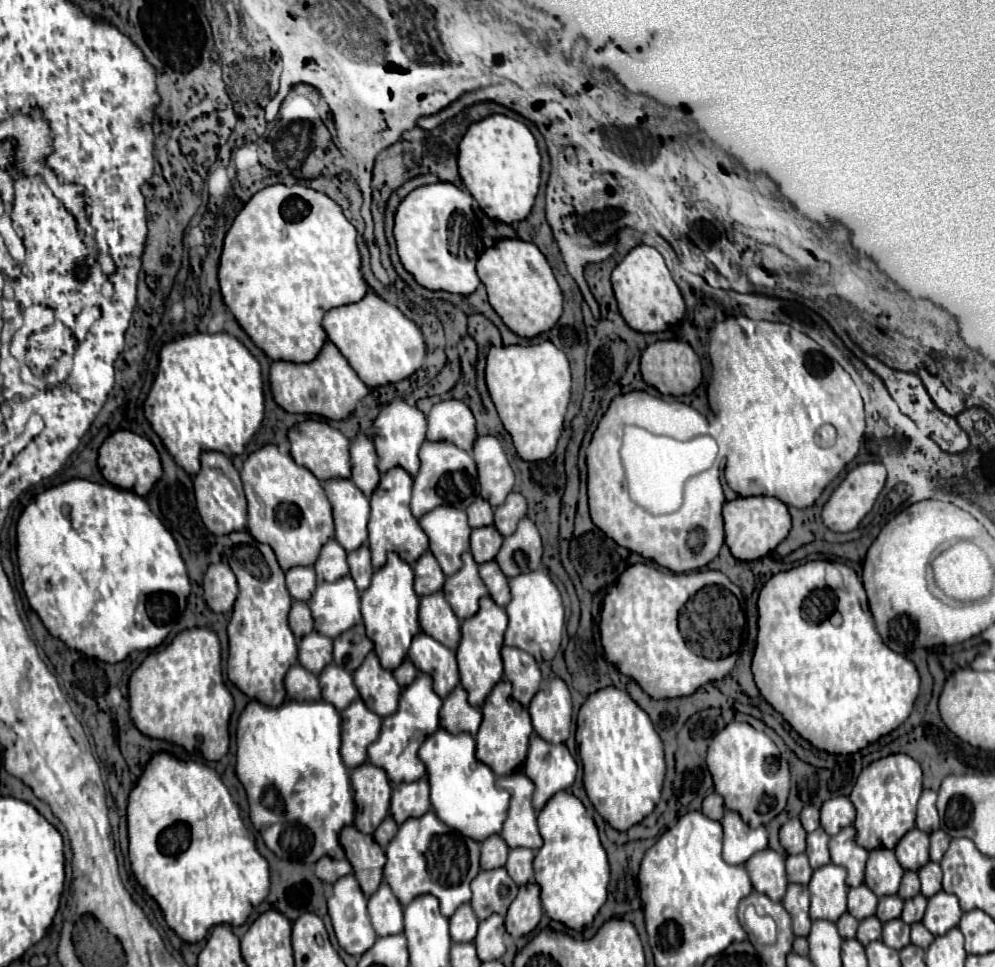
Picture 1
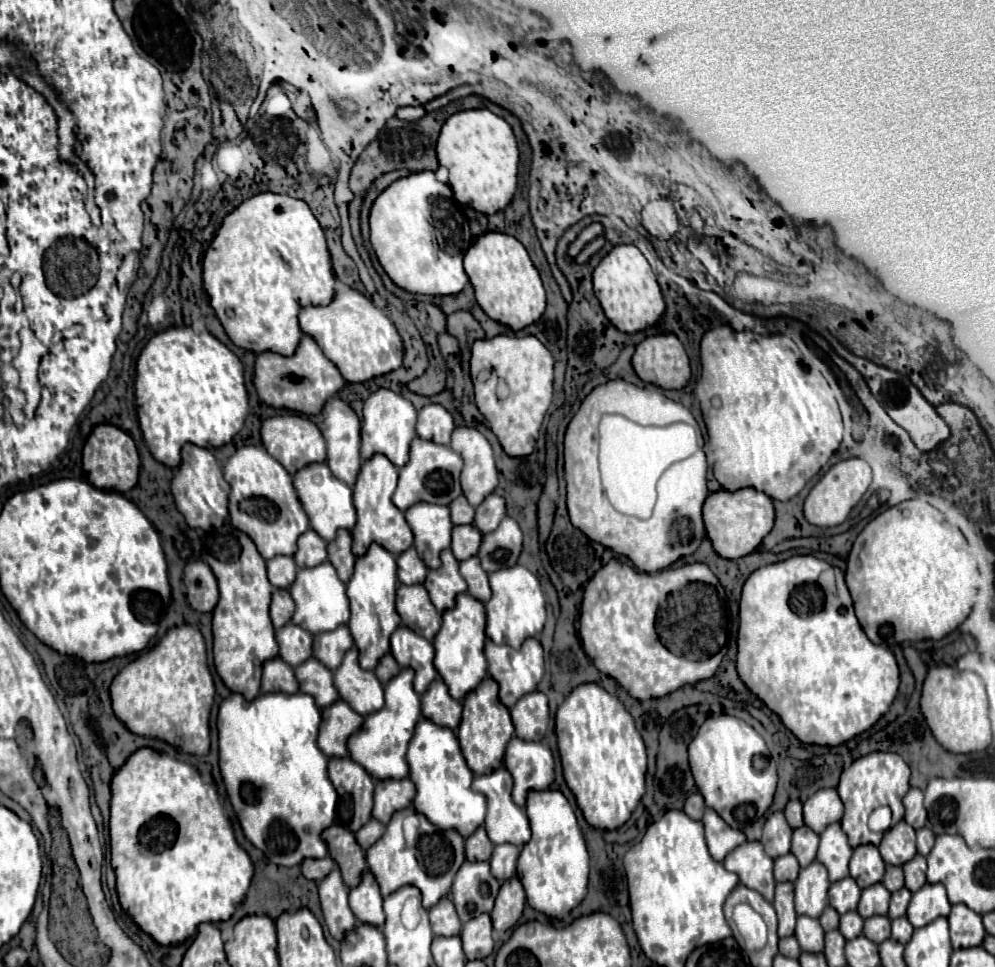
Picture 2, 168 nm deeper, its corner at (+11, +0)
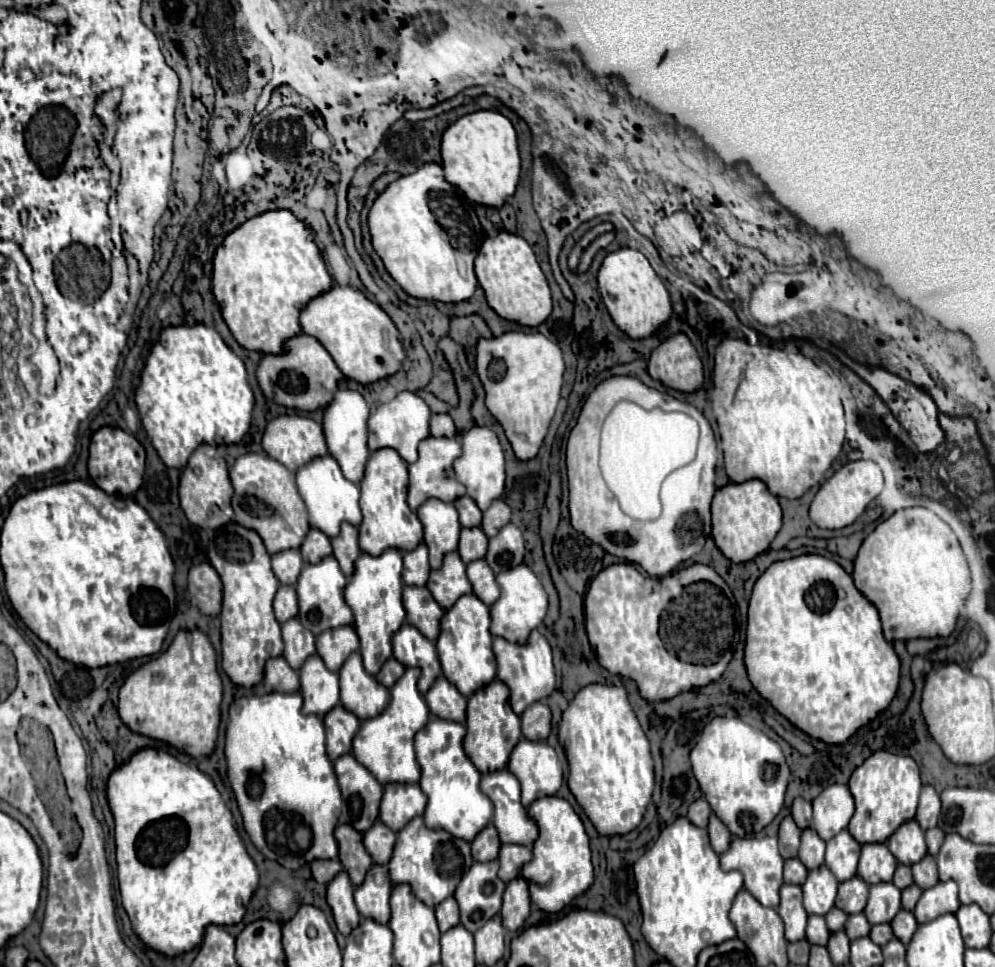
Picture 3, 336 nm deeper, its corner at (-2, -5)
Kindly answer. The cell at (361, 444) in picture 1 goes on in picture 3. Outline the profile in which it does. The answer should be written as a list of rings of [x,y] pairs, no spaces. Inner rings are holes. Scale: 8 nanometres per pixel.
[[[338,390],[334,392],[332,402],[324,408],[324,418],[322,418],[322,428],[324,428],[324,438],[326,438],[326,446],[330,456],[338,462],[342,474],[350,480],[350,482],[360,482],[364,476],[364,468],[368,462],[368,422],[370,416],[370,408],[366,404],[366,400],[362,398],[360,392],[356,390]]]

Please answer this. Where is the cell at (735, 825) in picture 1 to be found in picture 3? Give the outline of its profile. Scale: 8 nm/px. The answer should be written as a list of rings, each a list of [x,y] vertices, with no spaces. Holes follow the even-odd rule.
[[[714,814],[710,816],[710,822],[708,822],[708,836],[710,836],[710,844],[714,846],[716,854],[722,854],[722,852],[728,850],[728,846],[730,846],[730,832],[720,822],[720,818],[714,816]]]

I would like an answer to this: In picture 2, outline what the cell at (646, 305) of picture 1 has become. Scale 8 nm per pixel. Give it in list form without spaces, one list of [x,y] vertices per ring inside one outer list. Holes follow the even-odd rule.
[[[617,245],[593,271],[595,295],[607,319],[623,333],[637,333],[655,325],[665,313],[665,299],[645,255],[635,245]]]

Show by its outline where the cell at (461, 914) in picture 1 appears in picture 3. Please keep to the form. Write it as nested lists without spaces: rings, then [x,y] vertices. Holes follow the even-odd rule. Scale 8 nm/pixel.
[[[454,896],[446,898],[446,902],[440,902],[434,910],[436,910],[436,920],[438,920],[438,926],[440,926],[440,932],[446,932],[446,930],[460,924],[458,904],[456,904]]]

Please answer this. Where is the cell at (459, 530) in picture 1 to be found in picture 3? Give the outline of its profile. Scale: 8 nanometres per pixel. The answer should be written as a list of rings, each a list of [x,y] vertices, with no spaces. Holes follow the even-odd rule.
[[[428,498],[416,510],[416,514],[424,526],[424,544],[428,546],[430,552],[430,568],[438,570],[442,566],[444,554],[454,552],[458,548],[460,536],[458,512],[452,504]]]

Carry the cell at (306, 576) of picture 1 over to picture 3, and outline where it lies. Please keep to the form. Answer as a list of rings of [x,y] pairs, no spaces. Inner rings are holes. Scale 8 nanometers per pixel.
[[[282,550],[278,554],[272,554],[272,572],[280,580],[280,584],[296,584],[300,572],[302,572],[302,556],[300,550]]]

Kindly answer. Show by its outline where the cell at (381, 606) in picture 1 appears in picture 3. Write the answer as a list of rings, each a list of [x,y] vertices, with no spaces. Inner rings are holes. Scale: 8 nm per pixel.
[[[386,550],[380,556],[362,552],[354,564],[354,578],[350,578],[344,588],[344,600],[354,614],[354,630],[360,638],[364,668],[370,676],[376,676],[382,664],[392,656],[392,634],[406,618],[402,606],[402,552]]]

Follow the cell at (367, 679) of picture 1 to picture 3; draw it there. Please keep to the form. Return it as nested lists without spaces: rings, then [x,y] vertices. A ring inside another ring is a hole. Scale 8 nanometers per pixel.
[[[356,650],[338,670],[338,680],[342,682],[342,706],[350,710],[358,720],[378,716],[388,704],[388,688],[378,684],[374,676],[366,674],[362,666],[362,656]]]

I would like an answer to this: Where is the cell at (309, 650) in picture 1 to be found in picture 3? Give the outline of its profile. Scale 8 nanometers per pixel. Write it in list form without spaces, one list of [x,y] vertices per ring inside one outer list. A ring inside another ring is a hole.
[[[290,618],[290,622],[282,624],[282,638],[284,638],[284,652],[282,656],[294,670],[298,670],[304,660],[316,652],[316,636],[306,630],[298,618]]]

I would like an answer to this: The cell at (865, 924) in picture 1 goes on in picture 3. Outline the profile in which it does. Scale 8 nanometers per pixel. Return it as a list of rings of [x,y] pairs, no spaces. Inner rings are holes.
[[[860,912],[860,914],[852,914],[852,916],[848,916],[848,920],[846,920],[846,926],[844,926],[844,930],[846,930],[846,936],[850,938],[850,940],[856,940],[856,938],[862,938],[862,936],[868,936],[870,934],[870,922],[866,920],[866,916]]]

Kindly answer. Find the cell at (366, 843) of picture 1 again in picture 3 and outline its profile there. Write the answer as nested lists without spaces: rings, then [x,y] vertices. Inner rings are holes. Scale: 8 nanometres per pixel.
[[[340,824],[334,830],[334,838],[338,840],[338,848],[340,848],[340,862],[344,866],[344,870],[350,876],[350,882],[354,886],[360,886],[366,872],[372,866],[372,858],[366,852],[364,844],[362,844],[362,834],[358,834],[352,826],[348,824]]]

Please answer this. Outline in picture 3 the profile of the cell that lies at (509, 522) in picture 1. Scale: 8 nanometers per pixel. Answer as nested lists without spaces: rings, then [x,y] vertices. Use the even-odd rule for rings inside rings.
[[[494,500],[492,504],[490,504],[490,508],[484,512],[484,518],[482,518],[482,524],[480,524],[480,528],[484,530],[484,534],[486,536],[494,536],[494,534],[498,534],[498,530],[502,528],[502,526],[506,526],[508,522],[510,522],[510,506],[506,504],[506,502],[502,502],[502,500]]]

